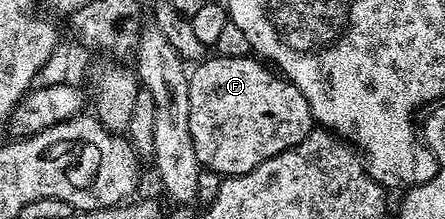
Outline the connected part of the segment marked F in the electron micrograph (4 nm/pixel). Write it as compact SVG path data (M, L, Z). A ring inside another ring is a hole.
M206 58L192 68L189 83L190 131L194 151L202 168L217 171L222 177L246 175L263 161L299 145L314 130L315 120L303 93L299 93L297 86L266 66L260 58Z

